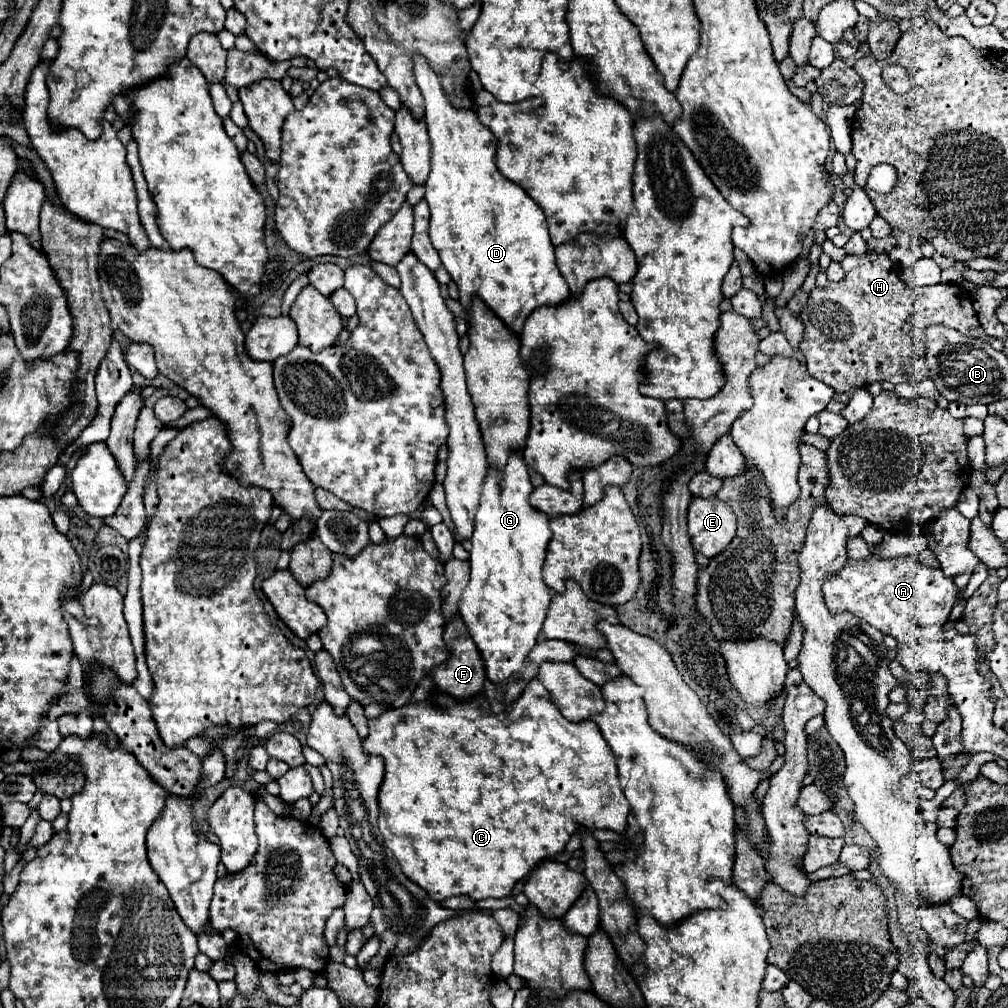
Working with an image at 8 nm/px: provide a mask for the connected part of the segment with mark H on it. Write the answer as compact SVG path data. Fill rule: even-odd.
M866 252L862 256L846 256L842 260L842 268L846 272L844 280L840 282L828 282L824 290L814 288L810 292L808 304L800 314L800 320L804 324L804 338L800 342L800 352L806 358L808 374L826 382L836 392L846 392L856 386L866 386L878 380L888 380L892 384L909 382L917 392L938 392L930 370L926 366L926 338L924 328L918 332L912 332L910 316L914 312L914 288L908 288L908 284L900 278L900 266L894 264L888 254L878 252ZM924 342L924 360L914 360L914 344Z

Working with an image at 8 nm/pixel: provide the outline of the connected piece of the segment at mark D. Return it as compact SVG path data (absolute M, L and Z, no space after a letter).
M414 54L414 76L416 84L422 90L426 102L426 124L430 136L430 176L426 180L426 200L430 204L430 240L438 250L442 266L450 272L452 280L458 284L460 302L468 306L472 296L480 296L494 312L500 316L516 334L522 332L524 320L532 310L542 304L560 304L566 300L570 290L566 288L566 280L556 268L554 246L548 236L548 224L544 220L544 212L538 208L526 192L506 180L494 164L494 152L498 150L498 140L494 140L494 132L486 128L472 108L454 108L438 80L438 74L422 60L422 56Z

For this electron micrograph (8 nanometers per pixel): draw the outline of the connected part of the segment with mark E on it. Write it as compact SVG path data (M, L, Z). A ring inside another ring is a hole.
M692 498L688 506L688 536L696 552L712 558L736 536L736 516L732 508L714 498Z

